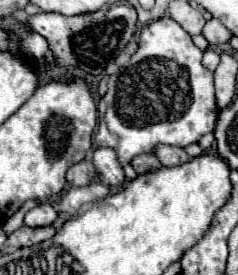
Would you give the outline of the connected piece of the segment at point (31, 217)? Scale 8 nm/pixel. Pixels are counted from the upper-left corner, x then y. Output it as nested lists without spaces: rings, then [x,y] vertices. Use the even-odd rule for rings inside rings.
[[[43,203],[43,205],[25,213],[25,225],[27,227],[47,227],[55,219],[57,219],[57,211],[49,203]]]

